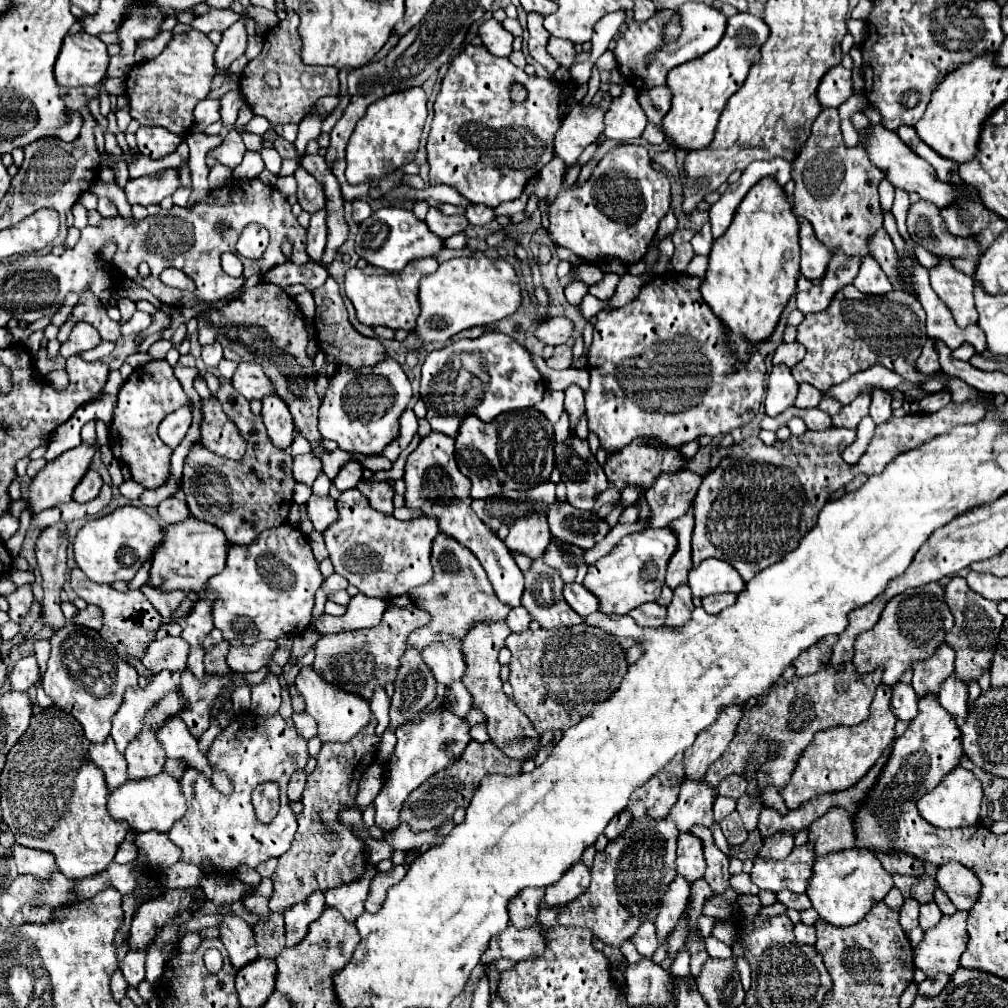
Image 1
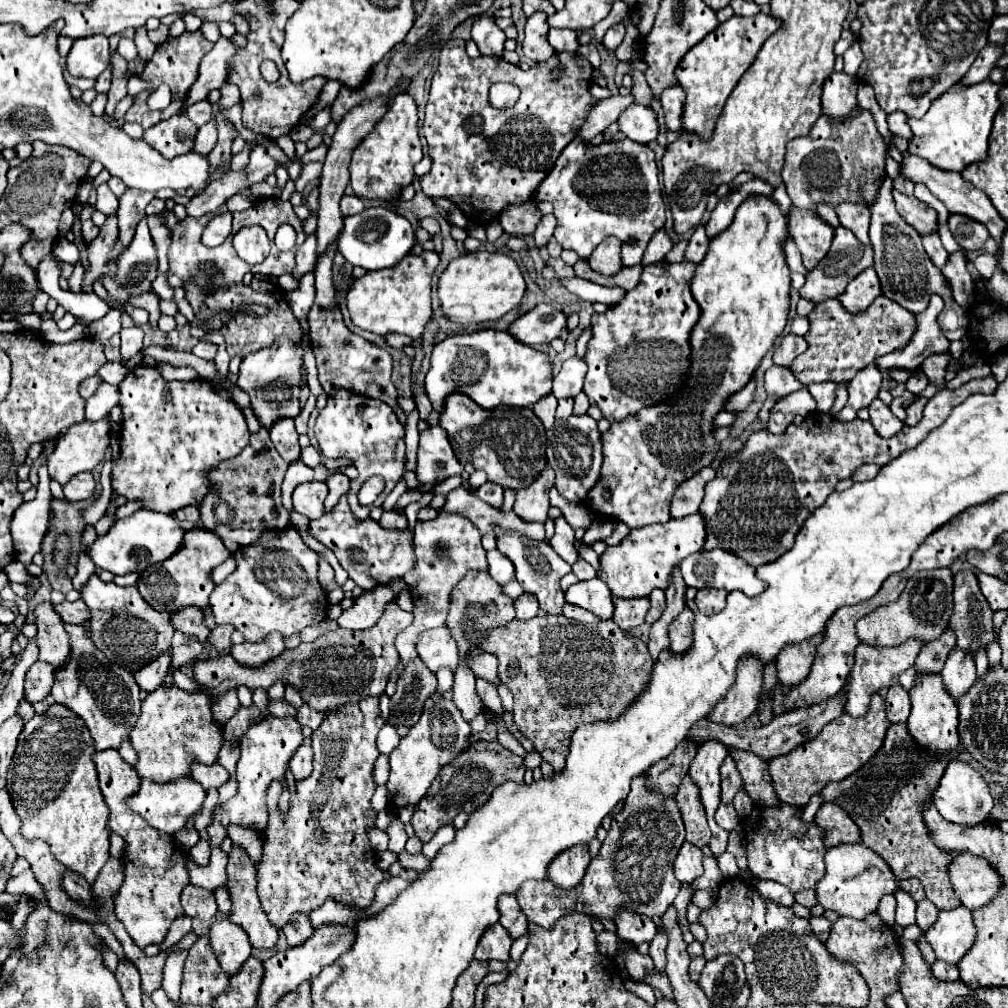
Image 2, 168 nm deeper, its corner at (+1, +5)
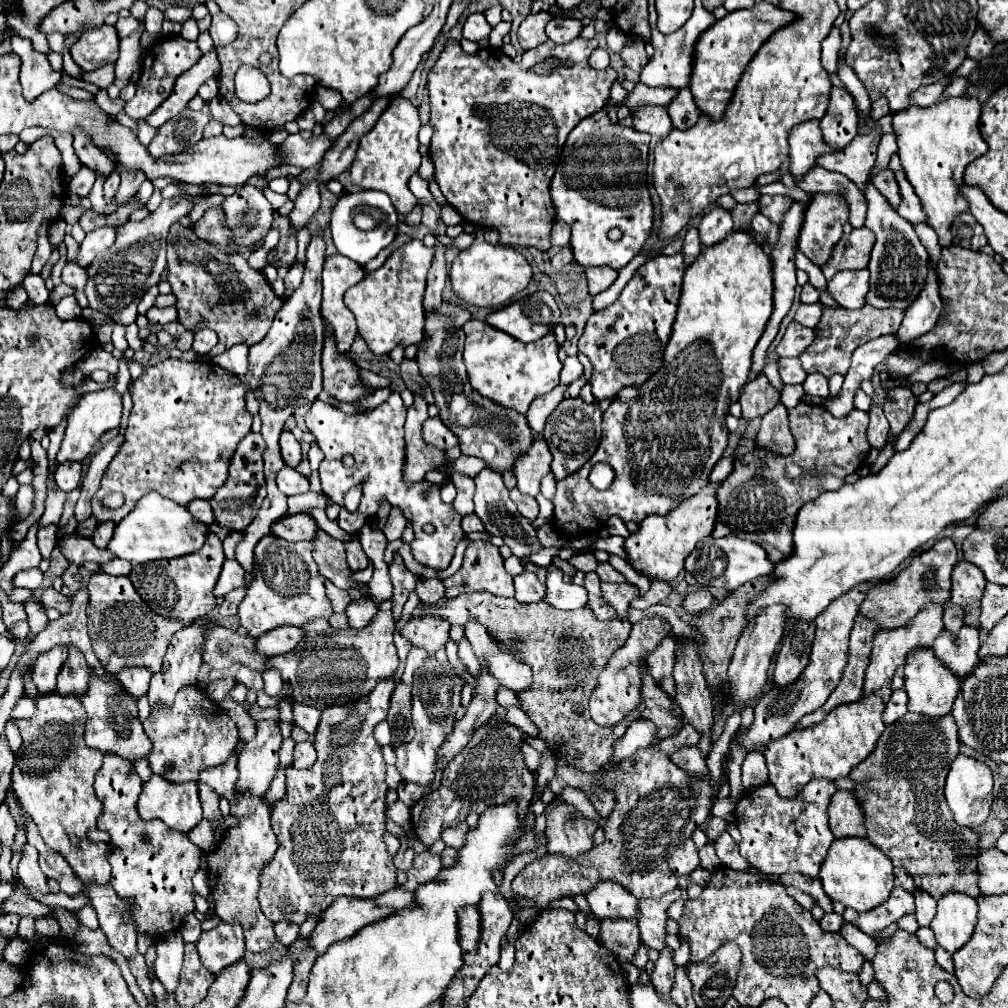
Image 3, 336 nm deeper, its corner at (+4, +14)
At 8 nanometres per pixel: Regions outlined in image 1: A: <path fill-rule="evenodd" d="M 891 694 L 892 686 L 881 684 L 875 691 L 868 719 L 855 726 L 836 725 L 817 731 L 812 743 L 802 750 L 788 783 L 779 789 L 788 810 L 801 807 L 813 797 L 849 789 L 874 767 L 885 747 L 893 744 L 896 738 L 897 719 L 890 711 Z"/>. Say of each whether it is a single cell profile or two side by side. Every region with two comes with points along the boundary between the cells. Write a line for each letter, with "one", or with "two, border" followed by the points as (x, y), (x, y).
A: one

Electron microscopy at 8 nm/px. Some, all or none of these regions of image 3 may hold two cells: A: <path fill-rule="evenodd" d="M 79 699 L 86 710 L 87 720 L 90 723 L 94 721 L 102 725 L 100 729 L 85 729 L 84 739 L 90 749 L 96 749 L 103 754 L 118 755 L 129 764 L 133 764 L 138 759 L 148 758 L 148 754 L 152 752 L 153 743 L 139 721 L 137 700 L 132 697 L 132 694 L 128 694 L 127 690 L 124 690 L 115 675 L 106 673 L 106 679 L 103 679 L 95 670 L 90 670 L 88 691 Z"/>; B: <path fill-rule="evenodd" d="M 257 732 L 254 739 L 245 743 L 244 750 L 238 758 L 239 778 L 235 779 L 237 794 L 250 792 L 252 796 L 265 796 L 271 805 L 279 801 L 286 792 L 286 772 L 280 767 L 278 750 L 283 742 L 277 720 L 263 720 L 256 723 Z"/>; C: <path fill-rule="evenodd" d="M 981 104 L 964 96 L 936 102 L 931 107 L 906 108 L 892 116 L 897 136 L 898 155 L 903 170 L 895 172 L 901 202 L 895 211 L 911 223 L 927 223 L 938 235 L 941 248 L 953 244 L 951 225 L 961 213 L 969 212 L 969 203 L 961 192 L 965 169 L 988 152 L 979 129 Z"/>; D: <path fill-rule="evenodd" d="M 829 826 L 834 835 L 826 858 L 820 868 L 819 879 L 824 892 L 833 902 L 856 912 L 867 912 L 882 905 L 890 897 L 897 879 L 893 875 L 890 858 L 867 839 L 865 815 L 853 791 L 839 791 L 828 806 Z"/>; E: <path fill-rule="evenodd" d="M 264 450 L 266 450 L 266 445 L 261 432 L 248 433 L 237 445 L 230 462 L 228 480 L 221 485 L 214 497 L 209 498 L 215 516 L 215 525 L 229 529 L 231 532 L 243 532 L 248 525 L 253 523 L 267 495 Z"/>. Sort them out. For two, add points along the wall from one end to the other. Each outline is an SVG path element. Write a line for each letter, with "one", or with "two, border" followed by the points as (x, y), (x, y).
A: one
B: two, border (280, 767), (271, 779), (265, 795)
C: two, border (903, 169), (908, 182), (919, 198), (926, 222)
D: two, border (835, 838), (847, 836), (862, 836), (866, 838)
E: one

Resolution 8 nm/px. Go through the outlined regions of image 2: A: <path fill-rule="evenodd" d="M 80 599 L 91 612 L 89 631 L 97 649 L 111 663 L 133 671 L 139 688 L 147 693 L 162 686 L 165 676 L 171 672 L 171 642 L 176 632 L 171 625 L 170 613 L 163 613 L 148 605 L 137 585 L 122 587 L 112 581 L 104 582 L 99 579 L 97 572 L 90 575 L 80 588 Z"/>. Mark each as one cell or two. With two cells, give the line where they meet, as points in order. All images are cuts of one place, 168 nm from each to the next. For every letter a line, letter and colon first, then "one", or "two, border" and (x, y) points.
A: two, border (170, 646), (152, 659), (134, 672)

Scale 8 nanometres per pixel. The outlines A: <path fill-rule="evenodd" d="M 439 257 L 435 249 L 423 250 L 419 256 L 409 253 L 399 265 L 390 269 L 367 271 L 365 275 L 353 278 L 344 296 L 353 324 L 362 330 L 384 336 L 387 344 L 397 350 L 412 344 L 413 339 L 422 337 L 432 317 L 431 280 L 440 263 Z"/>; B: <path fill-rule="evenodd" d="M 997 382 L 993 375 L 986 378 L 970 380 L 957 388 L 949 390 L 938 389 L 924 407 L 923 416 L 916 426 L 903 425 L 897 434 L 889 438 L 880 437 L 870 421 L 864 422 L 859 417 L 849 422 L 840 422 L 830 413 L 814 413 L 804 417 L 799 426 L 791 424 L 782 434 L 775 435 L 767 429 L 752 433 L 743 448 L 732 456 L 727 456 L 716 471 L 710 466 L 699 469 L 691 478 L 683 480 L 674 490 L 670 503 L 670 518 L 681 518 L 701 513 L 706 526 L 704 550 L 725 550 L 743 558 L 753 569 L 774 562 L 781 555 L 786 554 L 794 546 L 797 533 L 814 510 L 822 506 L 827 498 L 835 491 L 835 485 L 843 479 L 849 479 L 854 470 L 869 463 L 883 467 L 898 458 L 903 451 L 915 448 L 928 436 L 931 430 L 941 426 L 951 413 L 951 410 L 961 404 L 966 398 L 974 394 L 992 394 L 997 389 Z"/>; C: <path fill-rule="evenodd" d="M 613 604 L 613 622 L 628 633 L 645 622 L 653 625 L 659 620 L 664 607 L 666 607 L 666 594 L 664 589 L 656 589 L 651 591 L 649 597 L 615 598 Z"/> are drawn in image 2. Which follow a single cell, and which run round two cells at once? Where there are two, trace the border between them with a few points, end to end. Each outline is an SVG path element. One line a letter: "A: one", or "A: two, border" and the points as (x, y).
A: two, border (384, 336), (389, 331), (396, 331), (404, 333), (412, 339)
B: two, border (716, 471), (715, 475), (704, 484), (698, 512)
C: two, border (648, 597), (650, 605), (644, 618), (645, 621)

